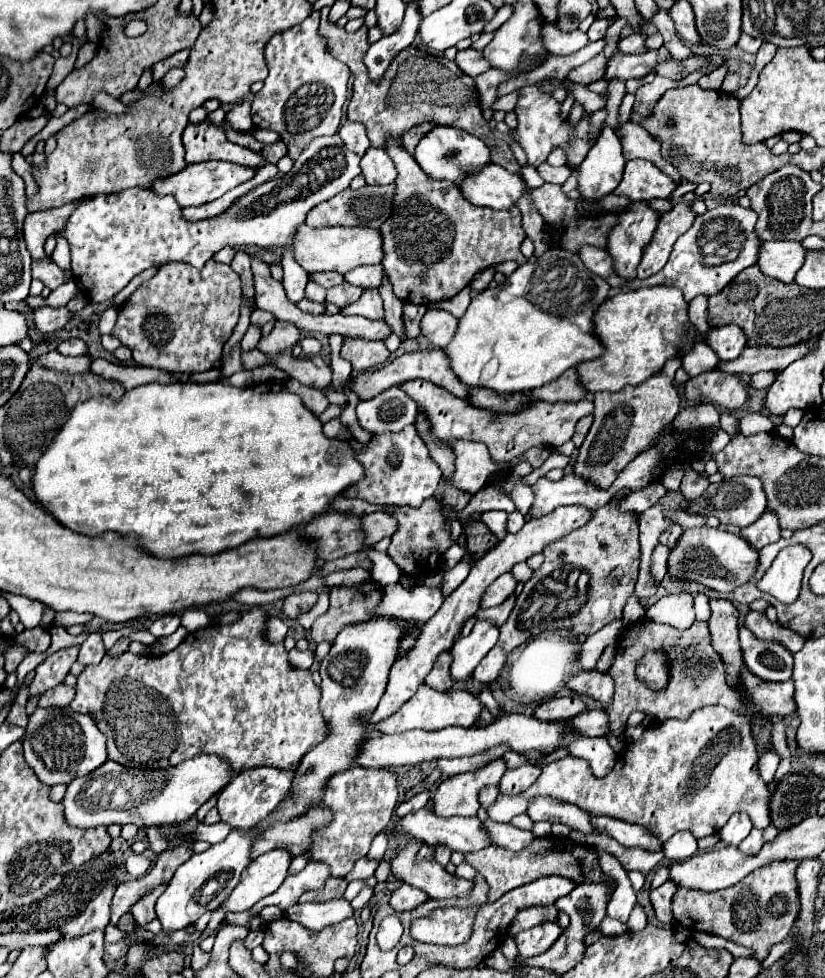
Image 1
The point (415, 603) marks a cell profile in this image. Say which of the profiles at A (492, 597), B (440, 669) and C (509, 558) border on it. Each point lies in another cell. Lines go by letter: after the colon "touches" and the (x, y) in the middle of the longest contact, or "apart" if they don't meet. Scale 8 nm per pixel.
A: apart
B: apart
C: touches (435, 612)

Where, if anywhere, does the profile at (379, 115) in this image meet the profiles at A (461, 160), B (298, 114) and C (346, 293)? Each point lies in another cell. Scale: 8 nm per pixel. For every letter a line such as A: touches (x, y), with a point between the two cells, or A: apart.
A: touches (470, 133)
B: touches (335, 57)
C: apart

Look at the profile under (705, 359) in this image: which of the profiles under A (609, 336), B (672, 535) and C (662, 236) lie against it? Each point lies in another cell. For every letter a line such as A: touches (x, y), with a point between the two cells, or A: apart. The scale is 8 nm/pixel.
A: touches (689, 350)
B: apart
C: apart

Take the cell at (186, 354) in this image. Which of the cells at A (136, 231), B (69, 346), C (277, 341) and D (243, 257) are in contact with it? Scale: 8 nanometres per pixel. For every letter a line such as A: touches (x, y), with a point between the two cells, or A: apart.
A: touches (186, 262)
B: apart
C: apart
D: touches (239, 277)

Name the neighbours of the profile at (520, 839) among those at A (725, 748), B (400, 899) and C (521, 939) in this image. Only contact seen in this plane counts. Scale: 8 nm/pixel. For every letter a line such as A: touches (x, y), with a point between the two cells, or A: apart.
A: touches (498, 821)
B: apart
C: apart

